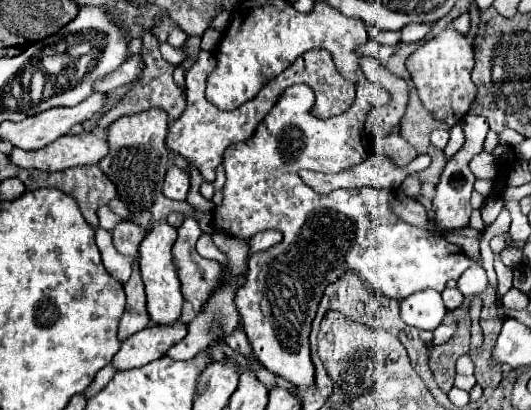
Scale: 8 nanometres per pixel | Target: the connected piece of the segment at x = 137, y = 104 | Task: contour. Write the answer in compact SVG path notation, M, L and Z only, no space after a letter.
M145 31L143 33L143 49L141 49L141 59L145 63L143 71L139 73L135 85L127 91L127 95L117 101L97 123L97 127L109 127L109 123L113 123L115 119L123 117L123 115L131 115L131 113L137 113L137 111L147 111L147 109L153 109L153 107L159 107L159 109L165 109L169 117L179 117L185 109L185 95L183 95L183 89L173 81L173 65L167 63L161 53L159 53L159 41L153 33Z

